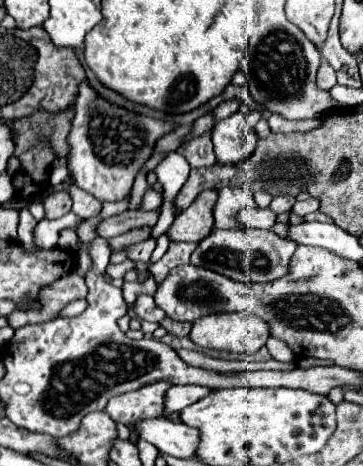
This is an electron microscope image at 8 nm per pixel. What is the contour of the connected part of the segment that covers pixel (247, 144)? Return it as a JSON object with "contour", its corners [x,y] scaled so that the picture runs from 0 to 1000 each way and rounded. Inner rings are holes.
{"contour":[[[642,242],[636,251],[603,260],[587,273],[581,294],[598,350],[609,354],[647,354],[658,345],[675,345],[708,311],[708,290],[680,268],[669,242]]]}

